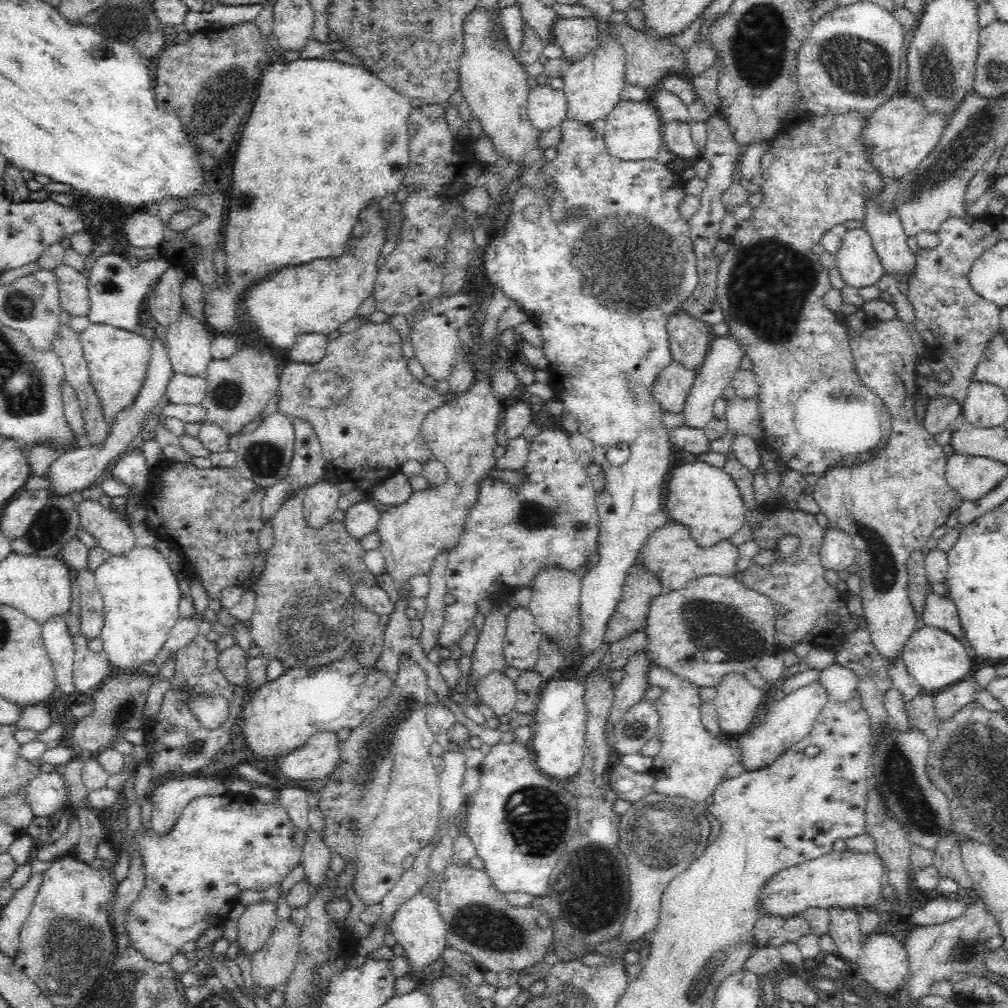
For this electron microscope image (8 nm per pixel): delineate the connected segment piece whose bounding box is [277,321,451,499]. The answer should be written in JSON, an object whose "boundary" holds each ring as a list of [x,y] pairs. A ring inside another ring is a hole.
{"boundary":[[[366,322],[360,328],[349,332],[348,334],[341,333],[340,336],[334,339],[329,339],[325,355],[323,358],[316,363],[307,364],[300,362],[290,362],[282,368],[282,374],[279,378],[279,391],[280,391],[280,400],[278,400],[278,413],[284,414],[290,420],[304,420],[308,422],[312,429],[315,431],[316,437],[319,439],[319,443],[322,445],[322,454],[325,460],[325,465],[328,470],[338,470],[338,474],[342,472],[342,480],[354,480],[357,484],[361,484],[363,487],[369,490],[371,498],[377,498],[378,493],[374,493],[374,490],[384,484],[384,481],[390,479],[394,473],[400,470],[403,462],[408,460],[417,460],[418,462],[424,464],[426,461],[429,461],[433,458],[432,451],[428,448],[428,445],[424,442],[423,435],[421,434],[421,427],[424,421],[424,418],[432,411],[434,408],[443,406],[448,400],[449,396],[440,396],[436,392],[434,385],[432,388],[429,388],[429,382],[423,383],[419,382],[412,373],[409,372],[408,362],[401,350],[400,334],[394,326],[389,322],[384,322],[382,324]],[[318,372],[332,372],[332,374],[338,374],[342,378],[346,378],[352,386],[350,386],[350,392],[346,398],[340,400],[340,404],[336,406],[330,406],[330,408],[312,408],[312,376],[318,374]]]}

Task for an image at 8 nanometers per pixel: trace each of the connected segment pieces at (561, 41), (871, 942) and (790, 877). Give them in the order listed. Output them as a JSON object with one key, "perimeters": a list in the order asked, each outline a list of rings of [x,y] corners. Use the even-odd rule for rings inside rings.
{"perimeters":[[[[557,15],[550,29],[552,43],[562,48],[563,57],[571,63],[584,58],[592,48],[598,46],[598,26],[589,18],[563,18]]],[[[890,934],[865,936],[857,963],[858,974],[877,992],[893,994],[909,976],[905,944]]],[[[848,848],[843,852],[832,850],[819,858],[780,870],[764,885],[764,894],[760,896],[760,913],[788,918],[801,915],[809,907],[877,908],[886,900],[882,885],[887,881],[887,872],[884,861],[876,852],[858,853]]]]}

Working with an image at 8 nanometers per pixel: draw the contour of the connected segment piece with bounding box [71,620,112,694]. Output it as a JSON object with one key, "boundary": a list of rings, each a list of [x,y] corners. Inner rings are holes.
{"boundary":[[[75,620],[72,624],[72,639],[74,640],[75,646],[75,661],[73,662],[73,681],[75,684],[75,691],[84,694],[85,692],[90,692],[90,690],[96,690],[101,686],[101,684],[109,678],[110,670],[112,664],[106,658],[104,652],[93,652],[88,649],[86,643],[89,641],[80,633],[80,628],[78,627],[77,621]]]}

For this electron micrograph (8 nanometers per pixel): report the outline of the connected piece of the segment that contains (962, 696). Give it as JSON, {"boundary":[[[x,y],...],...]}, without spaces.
{"boundary":[[[971,673],[968,677],[952,684],[946,689],[933,696],[935,702],[935,713],[941,720],[950,718],[956,710],[966,706],[975,700],[976,694],[984,687],[979,685],[975,675]]]}

